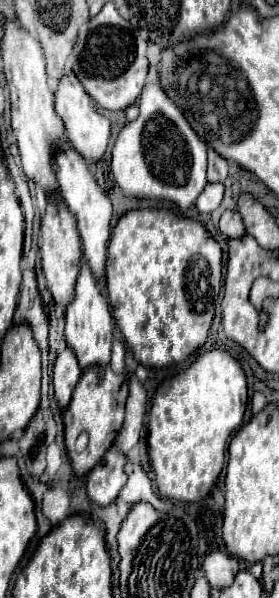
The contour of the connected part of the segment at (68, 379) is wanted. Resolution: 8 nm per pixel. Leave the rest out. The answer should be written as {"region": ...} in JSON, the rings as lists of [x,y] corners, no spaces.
{"region":[[[65,349],[53,367],[53,395],[57,399],[59,409],[67,409],[67,405],[71,403],[73,397],[73,389],[77,385],[81,377],[81,367],[77,363],[77,357],[73,353],[73,349]]]}

